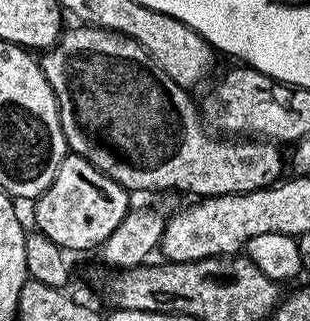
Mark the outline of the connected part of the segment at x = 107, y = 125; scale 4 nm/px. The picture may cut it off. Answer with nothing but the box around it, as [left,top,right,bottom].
[51,28,286,196]

